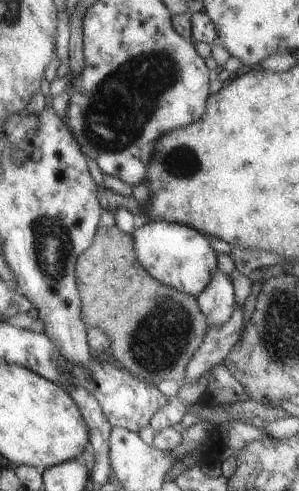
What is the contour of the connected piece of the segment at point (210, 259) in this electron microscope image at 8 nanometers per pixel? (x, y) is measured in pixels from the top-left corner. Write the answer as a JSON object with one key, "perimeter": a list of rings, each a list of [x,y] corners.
{"perimeter":[[[162,220],[140,222],[133,235],[138,259],[151,276],[192,297],[198,297],[219,270],[218,253],[211,246],[207,235],[187,224]]]}

